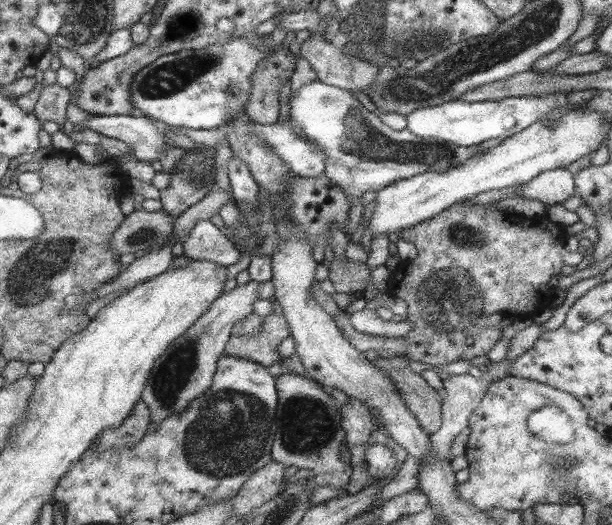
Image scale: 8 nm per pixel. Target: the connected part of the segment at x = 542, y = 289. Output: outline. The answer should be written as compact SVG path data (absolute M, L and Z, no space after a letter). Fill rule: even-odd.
M470 199L461 201L459 204L453 205L446 211L440 212L438 216L434 216L431 220L420 222L420 224L415 226L412 230L405 230L403 234L404 238L417 247L418 255L410 260L410 265L408 265L406 269L402 267L402 271L397 269L394 273L394 283L396 283L396 285L392 285L392 295L406 301L408 304L408 314L405 319L413 323L413 329L411 329L411 331L403 335L403 337L398 337L404 338L407 341L407 351L405 351L404 355L406 358L412 359L413 361L428 363L428 365L432 365L432 367L439 367L440 365L452 363L452 361L458 361L462 358L466 360L472 359L477 355L486 355L495 347L496 343L500 341L500 332L479 326L477 324L478 319L482 319L482 317L486 317L492 313L501 313L505 316L514 315L514 313L518 313L518 315L524 313L524 315L526 315L526 313L538 313L538 311L550 307L551 301L555 299L555 293L550 293L554 287L548 285L550 277L554 277L556 273L560 273L560 269L562 269L564 265L581 267L584 264L582 254L576 251L566 251L566 240L570 236L566 233L564 226L550 222L547 214L542 214L539 217L522 218L502 211L490 211L487 208L487 204L464 206L463 203L467 204L469 200ZM538 220L540 220L540 233L528 233L532 227L536 227ZM470 337L474 338L475 341L469 345L468 338Z

